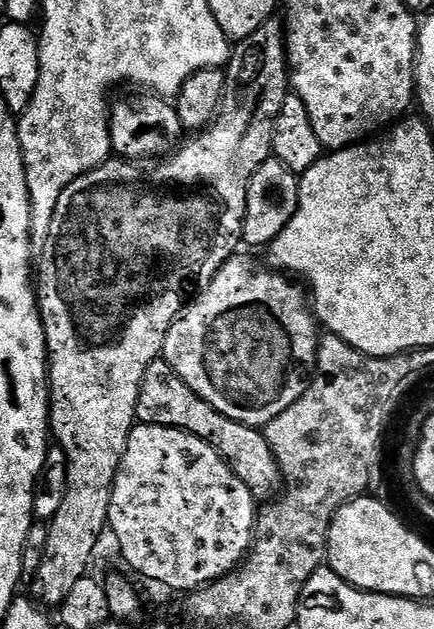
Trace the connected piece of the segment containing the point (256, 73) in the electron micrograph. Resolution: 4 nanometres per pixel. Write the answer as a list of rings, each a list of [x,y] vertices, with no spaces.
[[[272,17],[264,26],[256,29],[256,33],[241,40],[233,48],[230,62],[226,64],[224,70],[226,94],[222,96],[222,105],[218,108],[214,121],[207,127],[191,134],[190,140],[187,138],[181,146],[169,152],[165,157],[152,159],[111,157],[99,167],[92,168],[76,181],[72,181],[72,185],[68,185],[68,189],[64,189],[64,193],[60,193],[60,197],[56,201],[56,213],[52,213],[52,229],[48,229],[48,241],[40,252],[42,264],[39,267],[37,264],[36,267],[36,294],[38,296],[38,313],[42,316],[46,334],[50,429],[53,442],[61,449],[66,458],[66,492],[64,501],[61,502],[60,509],[56,512],[56,517],[48,520],[46,548],[42,550],[40,569],[29,584],[31,591],[29,594],[43,608],[57,609],[61,607],[64,597],[68,597],[68,592],[75,587],[76,581],[87,578],[89,571],[86,570],[89,569],[90,562],[94,559],[94,550],[97,549],[102,534],[107,534],[108,531],[112,489],[116,481],[118,466],[124,457],[124,449],[128,445],[130,430],[136,425],[136,397],[140,395],[140,385],[144,379],[144,373],[148,369],[148,365],[152,365],[152,361],[156,361],[161,356],[168,329],[172,329],[172,325],[182,314],[184,304],[191,298],[190,290],[193,289],[194,283],[198,283],[197,285],[209,283],[217,271],[235,255],[242,243],[242,226],[246,216],[246,190],[256,169],[260,169],[260,165],[272,157],[272,133],[276,125],[276,117],[291,90],[290,76],[286,70],[286,41],[283,24],[279,20],[277,23],[277,18]]]

